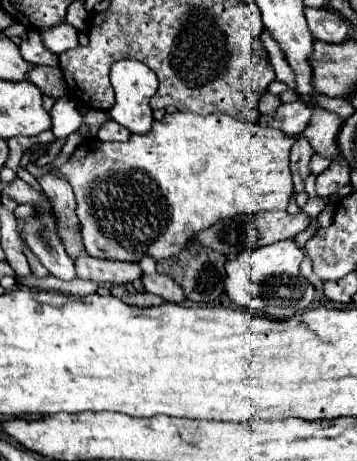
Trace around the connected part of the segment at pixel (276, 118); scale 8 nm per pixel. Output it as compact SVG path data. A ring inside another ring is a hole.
M297 100L297 102L281 102L273 114L261 114L259 124L269 128L279 128L289 136L301 134L311 118L311 108Z

